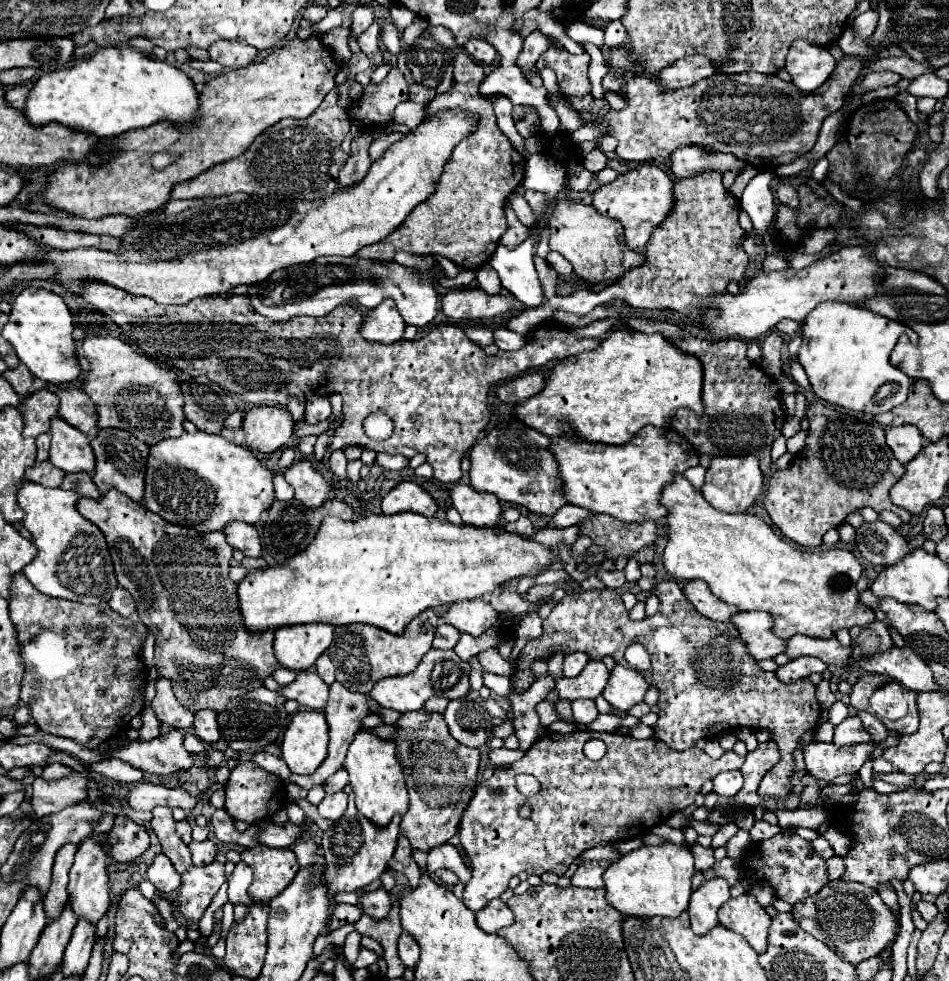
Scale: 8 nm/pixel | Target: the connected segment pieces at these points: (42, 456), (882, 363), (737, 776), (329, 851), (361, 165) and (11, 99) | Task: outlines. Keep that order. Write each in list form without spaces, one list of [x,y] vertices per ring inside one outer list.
[[[46,432],[46,434],[40,434],[38,438],[36,438],[36,444],[38,444],[38,462],[42,462],[42,460],[46,460],[48,458],[48,448],[50,448],[50,434]]]
[[[824,302],[802,322],[802,346],[798,362],[804,366],[816,396],[858,412],[882,414],[906,400],[910,378],[890,362],[890,352],[900,334],[918,342],[918,334],[902,322],[874,314],[868,308]]]
[[[732,770],[732,772],[720,772],[714,780],[714,792],[732,798],[744,784],[744,776],[740,770]]]
[[[396,814],[388,826],[380,828],[374,822],[368,822],[364,816],[360,816],[356,822],[348,822],[348,818],[342,816],[322,832],[322,850],[326,858],[326,880],[330,886],[330,896],[334,896],[336,892],[354,892],[380,880],[380,876],[388,868],[388,860],[394,854],[400,834],[400,820],[402,814]]]
[[[360,134],[352,140],[352,154],[348,158],[348,164],[340,170],[340,188],[350,188],[354,184],[358,184],[368,168],[370,168],[370,158],[368,158],[368,146],[372,142],[370,134]]]
[[[26,84],[16,86],[16,88],[10,88],[10,90],[6,92],[6,100],[8,100],[8,104],[12,104],[12,108],[24,110],[24,106],[26,106],[26,98],[28,98],[28,92],[30,92],[30,88],[28,88]]]

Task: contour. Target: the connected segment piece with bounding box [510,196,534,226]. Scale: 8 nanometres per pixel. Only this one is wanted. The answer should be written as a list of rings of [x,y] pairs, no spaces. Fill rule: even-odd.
[[[514,196],[514,198],[510,198],[510,202],[512,202],[512,208],[514,208],[514,212],[516,212],[516,216],[520,218],[520,222],[522,224],[532,224],[532,208],[530,208],[530,204],[522,198],[522,196]]]

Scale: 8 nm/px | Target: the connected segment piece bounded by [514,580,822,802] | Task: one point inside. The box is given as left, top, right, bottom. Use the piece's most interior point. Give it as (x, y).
(707, 683)

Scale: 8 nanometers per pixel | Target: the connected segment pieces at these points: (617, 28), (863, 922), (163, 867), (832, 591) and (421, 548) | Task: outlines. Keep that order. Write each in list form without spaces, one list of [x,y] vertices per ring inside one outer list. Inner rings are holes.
[[[612,20],[612,22],[604,28],[604,42],[606,42],[608,48],[628,44],[628,36],[626,36],[624,26],[622,26],[620,20]]]
[[[842,880],[828,882],[818,894],[794,904],[792,916],[800,922],[802,930],[828,944],[838,956],[850,964],[860,964],[886,950],[896,938],[896,916],[882,902],[878,892],[864,884],[844,884]]]
[[[158,854],[154,858],[154,862],[150,864],[148,872],[146,872],[146,878],[160,890],[160,892],[174,892],[182,880],[180,880],[180,874],[174,870],[172,862],[168,860],[168,856],[164,854]]]
[[[676,474],[676,476],[672,478],[672,482],[664,486],[662,496],[660,496],[660,504],[668,510],[668,516],[666,516],[666,520],[668,520],[668,544],[666,544],[666,550],[664,550],[664,554],[662,554],[662,564],[664,564],[666,572],[668,572],[670,576],[674,576],[676,580],[696,580],[696,578],[704,580],[714,596],[718,596],[720,600],[724,600],[724,602],[728,602],[728,604],[738,606],[738,610],[764,610],[764,612],[770,612],[770,614],[774,616],[774,626],[772,626],[772,630],[774,630],[774,634],[776,634],[778,638],[786,640],[788,636],[794,636],[794,634],[806,634],[806,636],[814,636],[814,638],[834,638],[836,632],[842,630],[842,628],[850,630],[852,626],[866,626],[866,624],[874,622],[874,610],[864,608],[864,606],[858,604],[858,588],[856,588],[856,582],[858,582],[858,578],[860,578],[860,574],[862,574],[862,566],[860,566],[858,558],[856,558],[852,552],[842,550],[842,548],[828,548],[828,550],[822,550],[822,552],[800,550],[800,548],[792,546],[790,542],[786,542],[784,538],[780,538],[778,534],[774,534],[772,528],[770,528],[764,520],[760,520],[758,516],[754,516],[754,514],[724,514],[724,512],[718,512],[716,508],[712,508],[712,506],[704,500],[704,496],[702,496],[682,474]]]
[[[396,514],[396,516],[368,516],[356,522],[344,522],[336,518],[322,520],[314,540],[306,550],[288,558],[280,566],[268,566],[262,570],[250,570],[242,582],[238,582],[238,606],[246,632],[260,634],[266,630],[278,630],[282,626],[324,622],[332,626],[346,624],[372,624],[390,634],[400,634],[418,612],[436,608],[438,604],[474,600],[490,596],[500,584],[544,570],[554,562],[554,552],[530,538],[510,534],[506,530],[490,530],[476,526],[456,526],[440,518],[424,518],[420,514]]]

